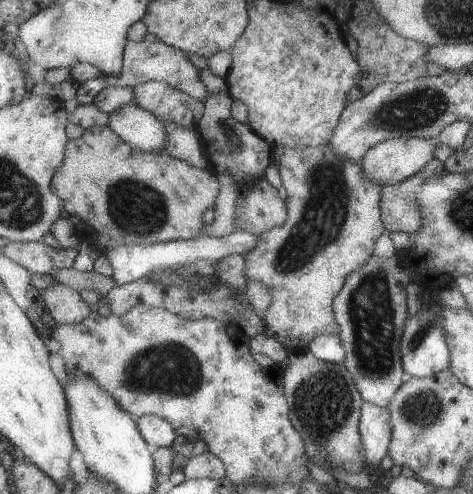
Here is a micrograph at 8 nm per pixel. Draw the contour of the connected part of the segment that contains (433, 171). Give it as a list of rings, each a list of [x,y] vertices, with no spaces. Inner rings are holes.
[[[433,158],[418,174],[403,180],[402,182],[391,183],[382,186],[382,220],[384,229],[390,232],[405,232],[413,235],[423,227],[422,214],[418,206],[418,192],[420,187],[431,177],[439,177],[445,174],[448,169],[446,164]]]

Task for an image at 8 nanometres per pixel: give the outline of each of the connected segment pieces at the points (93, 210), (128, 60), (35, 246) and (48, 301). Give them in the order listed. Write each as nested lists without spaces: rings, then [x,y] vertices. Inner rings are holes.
[[[109,125],[92,126],[84,130],[79,140],[70,140],[66,160],[53,181],[54,192],[63,200],[65,216],[78,218],[85,226],[93,228],[99,246],[141,245],[163,243],[199,236],[203,225],[203,212],[216,207],[220,192],[218,176],[212,168],[199,169],[172,158],[165,151],[137,150]]]
[[[160,39],[154,43],[146,41],[133,42],[127,41],[126,52],[123,59],[123,70],[118,80],[121,87],[135,88],[135,86],[151,82],[166,82],[180,90],[193,96],[201,102],[207,100],[209,91],[205,82],[203,82],[202,70],[194,66],[186,56],[187,52],[175,48]]]
[[[10,241],[3,246],[4,254],[31,273],[51,275],[58,269],[71,269],[80,248],[55,249],[37,243]]]
[[[56,282],[39,293],[57,323],[81,324],[91,314],[90,305],[82,298],[82,292],[74,287]]]

